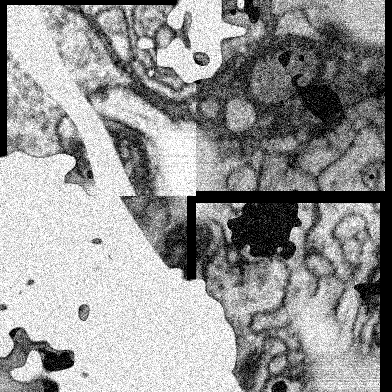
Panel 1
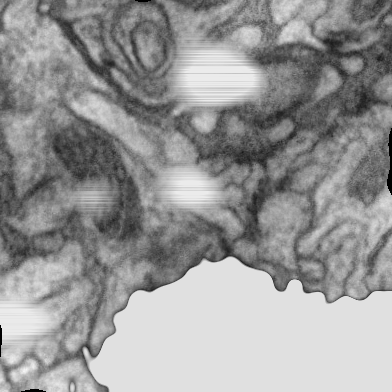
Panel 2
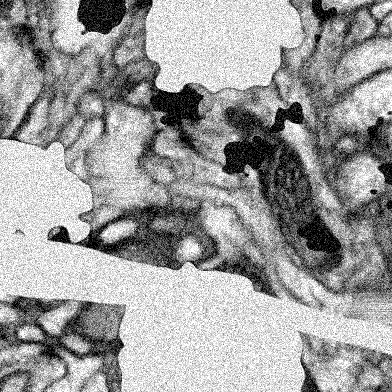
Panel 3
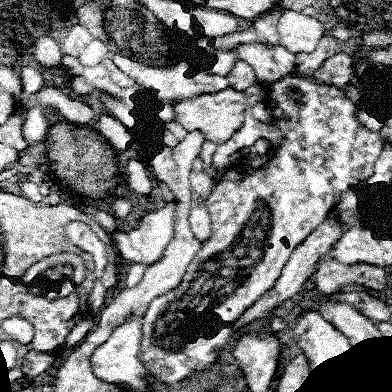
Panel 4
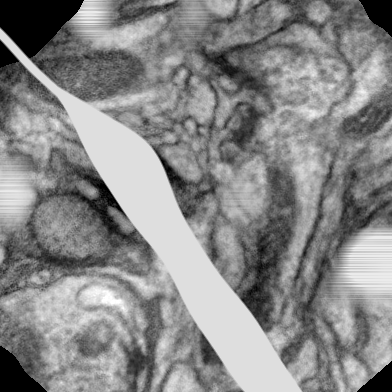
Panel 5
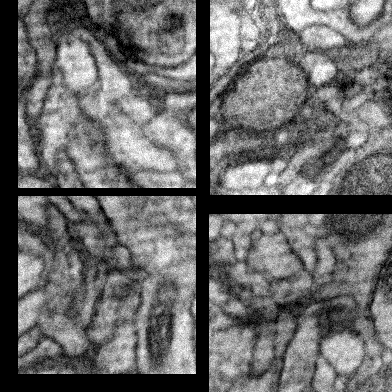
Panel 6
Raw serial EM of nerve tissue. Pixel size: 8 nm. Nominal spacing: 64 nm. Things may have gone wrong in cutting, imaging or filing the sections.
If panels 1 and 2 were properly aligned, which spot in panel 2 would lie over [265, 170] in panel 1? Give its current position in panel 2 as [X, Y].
[262, 183]

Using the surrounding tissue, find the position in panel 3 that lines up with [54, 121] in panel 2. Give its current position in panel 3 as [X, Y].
[335, 273]

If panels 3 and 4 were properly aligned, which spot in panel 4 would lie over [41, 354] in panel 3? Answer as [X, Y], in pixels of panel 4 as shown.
[11, 94]

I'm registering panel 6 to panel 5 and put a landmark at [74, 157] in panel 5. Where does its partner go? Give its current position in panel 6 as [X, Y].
[319, 140]

